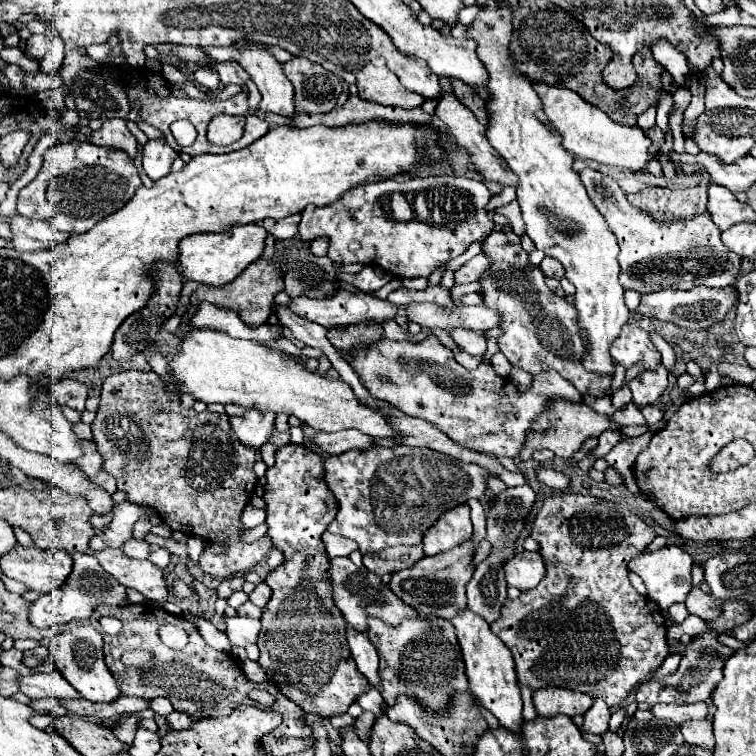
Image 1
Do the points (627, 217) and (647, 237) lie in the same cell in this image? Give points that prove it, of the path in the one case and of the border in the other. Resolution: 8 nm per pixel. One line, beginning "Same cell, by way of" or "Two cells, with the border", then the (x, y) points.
Same cell, by way of (638, 227)

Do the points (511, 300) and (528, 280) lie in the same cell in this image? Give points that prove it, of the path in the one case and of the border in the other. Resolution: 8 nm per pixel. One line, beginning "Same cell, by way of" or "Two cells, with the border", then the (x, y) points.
Same cell, by way of (513, 286)

